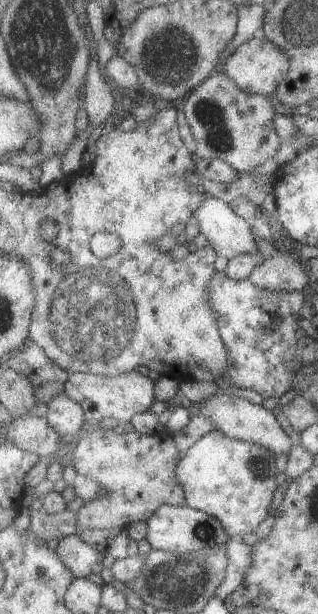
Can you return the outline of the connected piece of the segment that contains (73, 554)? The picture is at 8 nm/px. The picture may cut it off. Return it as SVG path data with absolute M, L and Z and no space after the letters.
M80 534L64 538L57 552L77 578L99 574L102 569L100 562L105 556L102 551L86 542Z

